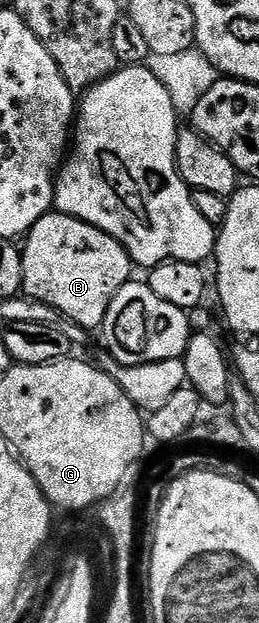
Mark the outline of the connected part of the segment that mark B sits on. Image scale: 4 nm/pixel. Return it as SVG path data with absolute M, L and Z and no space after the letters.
M58 211L47 213L25 234L21 245L23 254L23 288L24 294L28 293L35 301L56 309L60 318L67 318L88 331L98 330L103 324L105 315L109 311L109 303L132 280L133 262L126 247L113 235L93 227L76 217L70 217Z

